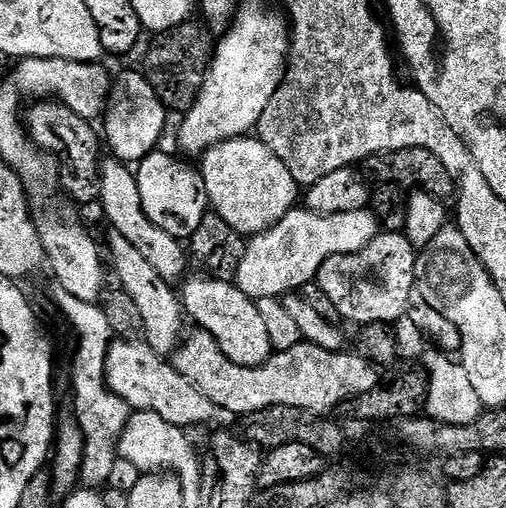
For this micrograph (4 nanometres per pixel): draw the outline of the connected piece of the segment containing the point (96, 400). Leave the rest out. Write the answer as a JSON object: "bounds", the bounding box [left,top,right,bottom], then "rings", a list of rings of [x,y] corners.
{"bounds":[52,284,131,487],"rings":[[[54,284],[52,288],[53,301],[57,304],[58,311],[69,320],[69,325],[77,336],[77,342],[73,345],[73,362],[69,365],[69,381],[73,384],[73,413],[77,416],[74,417],[75,424],[85,437],[80,484],[85,487],[105,487],[109,483],[111,467],[115,467],[119,459],[117,444],[127,427],[131,412],[127,402],[111,392],[105,381],[105,360],[115,334],[111,323],[107,323],[105,313],[94,312],[93,322],[88,325],[90,306],[74,303],[59,284]]]}

